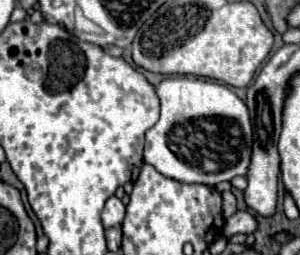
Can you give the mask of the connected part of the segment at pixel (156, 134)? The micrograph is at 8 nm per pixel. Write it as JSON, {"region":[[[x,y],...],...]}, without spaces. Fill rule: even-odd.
{"region":[[[175,77],[161,81],[161,85],[157,87],[157,95],[161,99],[161,117],[157,125],[147,131],[145,163],[153,165],[165,177],[177,179],[181,183],[217,185],[221,181],[231,181],[237,175],[247,175],[253,145],[251,119],[247,105],[227,85],[197,77]]]}

